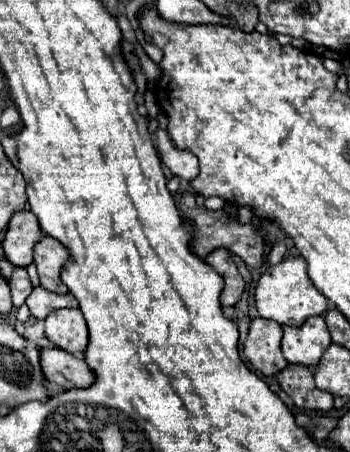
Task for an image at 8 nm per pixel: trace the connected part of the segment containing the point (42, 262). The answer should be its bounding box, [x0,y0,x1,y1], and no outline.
[34,236,70,294]

